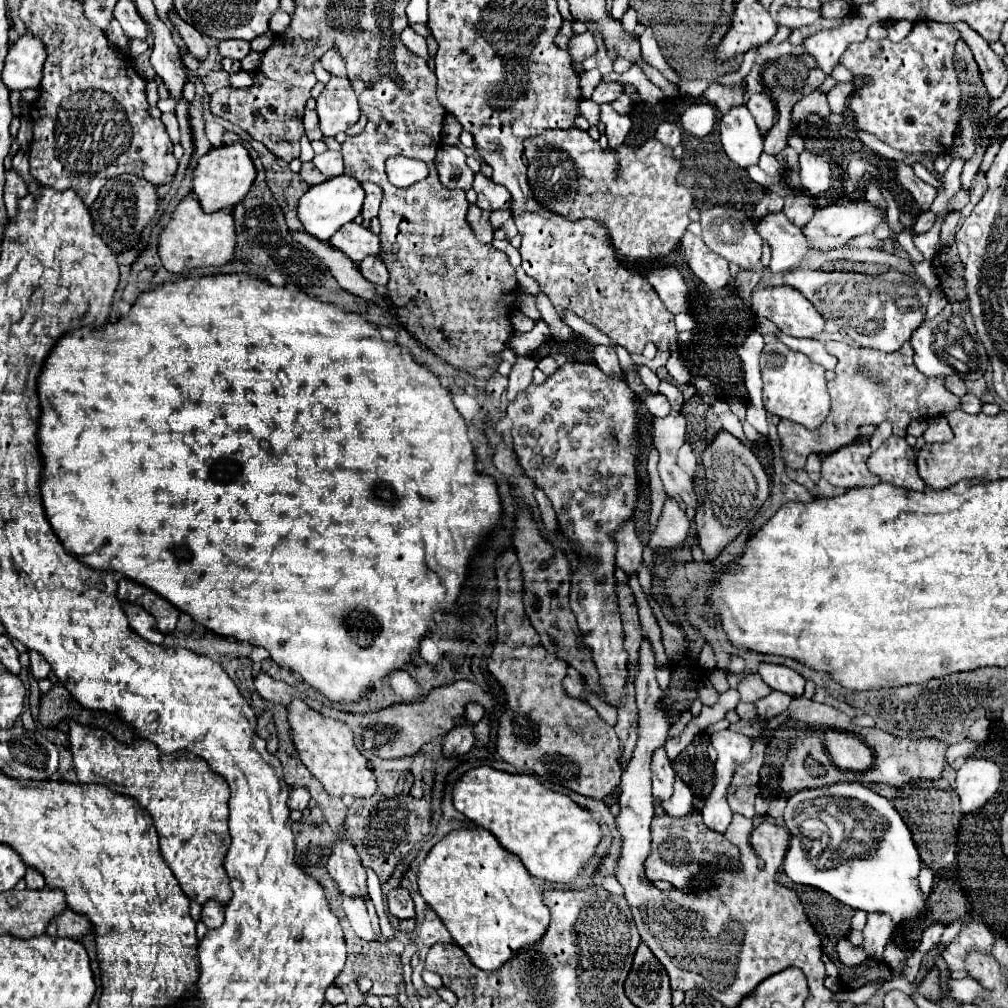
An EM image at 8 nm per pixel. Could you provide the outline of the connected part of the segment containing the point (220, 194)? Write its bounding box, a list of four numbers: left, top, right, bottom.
[193,144,255,212]

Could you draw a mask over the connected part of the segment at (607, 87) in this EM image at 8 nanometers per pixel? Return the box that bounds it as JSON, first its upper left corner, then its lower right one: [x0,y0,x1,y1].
[589,82,623,104]

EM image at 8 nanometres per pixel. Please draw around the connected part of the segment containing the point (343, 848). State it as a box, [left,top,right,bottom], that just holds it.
[327,842,369,900]

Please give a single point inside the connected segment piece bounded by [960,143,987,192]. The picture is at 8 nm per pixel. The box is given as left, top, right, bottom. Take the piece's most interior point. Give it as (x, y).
(971, 166)

